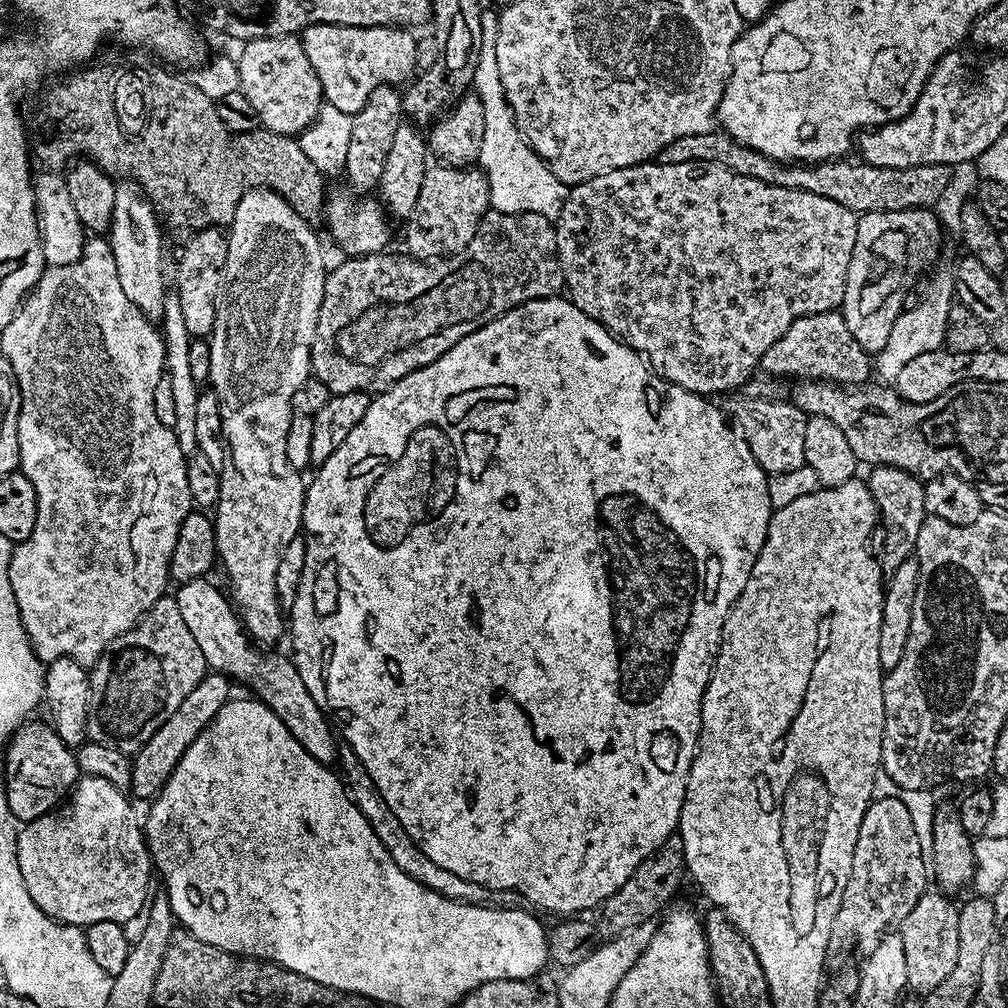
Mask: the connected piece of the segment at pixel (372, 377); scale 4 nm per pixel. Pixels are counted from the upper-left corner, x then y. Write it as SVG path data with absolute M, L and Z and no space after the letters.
M489 210L485 212L480 224L476 227L474 238L463 248L457 248L455 252L437 258L431 262L421 262L412 259L407 254L391 256L391 251L375 252L373 256L354 256L345 259L345 264L340 264L336 269L327 273L324 282L324 301L320 307L320 317L316 323L316 336L312 339L312 372L334 394L348 394L350 392L362 392L362 380L368 370L368 393L379 394L388 389L391 384L396 384L406 374L434 362L442 354L449 352L462 338L474 334L482 326L486 326L490 321L497 320L504 312L509 312L511 308L516 308L520 304L525 304L531 300L547 300L556 298L565 291L564 271L558 258L556 249L556 225L542 214L533 212L497 212Z

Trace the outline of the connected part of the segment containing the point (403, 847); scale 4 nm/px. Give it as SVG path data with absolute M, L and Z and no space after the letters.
M344 746L339 749L338 764L339 767L344 767L342 779L348 796L358 806L358 810L362 810L362 814L370 822L374 834L378 834L378 842L382 842L382 846L386 846L386 854L390 854L390 858L394 858L394 863L398 866L398 870L402 870L402 874L410 874L410 878L414 878L414 882L434 890L434 894L442 894L442 898L450 898L463 904L482 904L486 908L519 909L521 907L522 898L517 892L487 888L478 882L458 878L458 874L454 874L451 870L442 870L442 866L438 866L431 858L426 858L426 854L422 854L422 850L412 841L410 834L406 834L402 822L398 822L398 818L394 818L394 810L390 810L390 806L386 806L382 794L372 784L370 774L362 766L360 759L352 753L351 748Z

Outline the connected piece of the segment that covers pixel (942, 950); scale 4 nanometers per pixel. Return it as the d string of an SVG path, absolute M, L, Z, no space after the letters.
M925 891L924 896L914 902L914 910L910 910L898 924L902 950L906 954L908 988L916 994L927 994L934 990L934 986L939 986L958 958L959 907L932 891Z

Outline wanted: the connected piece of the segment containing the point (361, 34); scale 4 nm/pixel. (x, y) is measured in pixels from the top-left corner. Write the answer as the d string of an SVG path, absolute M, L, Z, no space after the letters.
M312 24L304 29L302 39L306 58L310 58L314 74L318 74L324 100L339 112L355 114L366 106L367 99L376 87L383 84L403 85L417 71L417 37L403 28L351 28Z

